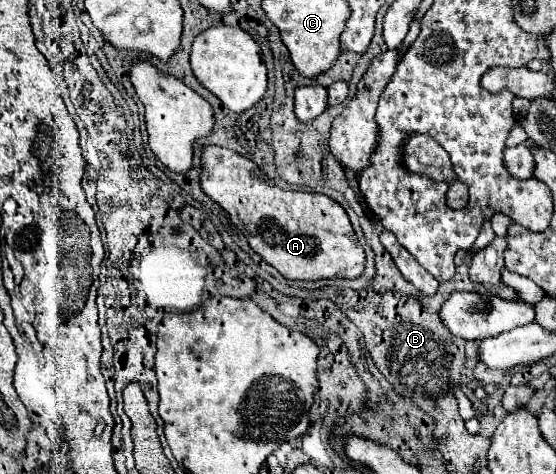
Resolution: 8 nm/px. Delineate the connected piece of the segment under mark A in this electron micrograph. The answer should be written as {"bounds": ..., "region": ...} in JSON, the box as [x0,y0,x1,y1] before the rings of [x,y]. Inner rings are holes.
{"bounds":[200,145,364,281],"region":[[[206,145],[202,149],[202,173],[200,173],[202,191],[216,201],[232,219],[232,223],[246,235],[250,247],[268,261],[282,277],[294,281],[318,281],[318,279],[354,279],[364,269],[364,249],[358,243],[358,237],[350,225],[350,219],[340,203],[320,193],[302,193],[302,191],[286,191],[276,187],[258,165],[238,153],[218,147]]]}

